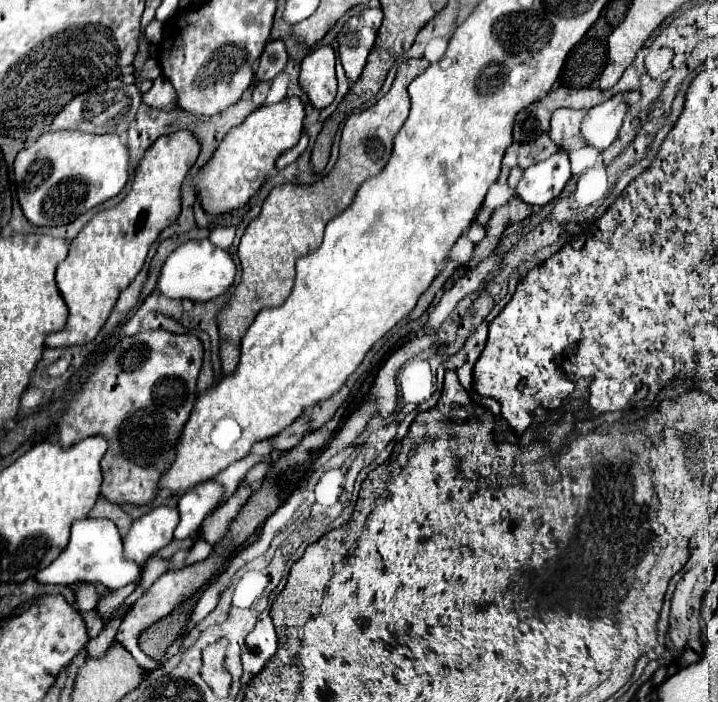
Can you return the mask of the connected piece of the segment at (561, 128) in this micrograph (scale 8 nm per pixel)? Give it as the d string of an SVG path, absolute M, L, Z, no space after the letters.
M557 109L551 119L551 131L549 137L557 145L561 153L571 155L577 149L587 147L585 141L573 141L573 137L579 137L581 119L587 115L587 111L573 111L573 109Z

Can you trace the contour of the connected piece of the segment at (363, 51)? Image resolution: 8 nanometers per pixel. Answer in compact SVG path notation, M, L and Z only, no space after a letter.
M363 9L351 17L343 31L339 33L339 57L345 69L345 75L355 83L365 67L367 55L375 43L377 31L381 27L383 13L381 9Z

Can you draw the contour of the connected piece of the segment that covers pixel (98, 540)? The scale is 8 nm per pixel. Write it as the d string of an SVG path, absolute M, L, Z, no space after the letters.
M83 519L73 523L73 533L69 539L69 545L61 555L45 569L41 569L35 579L39 583L51 583L51 585L69 585L77 581L91 581L101 583L107 589L119 589L127 583L137 583L141 579L142 568L123 557L123 543L121 535L113 521L109 519Z

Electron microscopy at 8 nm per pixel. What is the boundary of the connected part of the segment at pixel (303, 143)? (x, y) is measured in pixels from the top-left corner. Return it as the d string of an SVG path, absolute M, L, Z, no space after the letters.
M303 133L301 135L301 139L299 139L299 143L295 145L295 147L291 147L289 151L285 151L279 159L277 159L277 169L283 169L283 167L287 167L287 165L291 165L303 151L305 151L305 147L307 147L307 143L309 143L309 135L307 133Z

